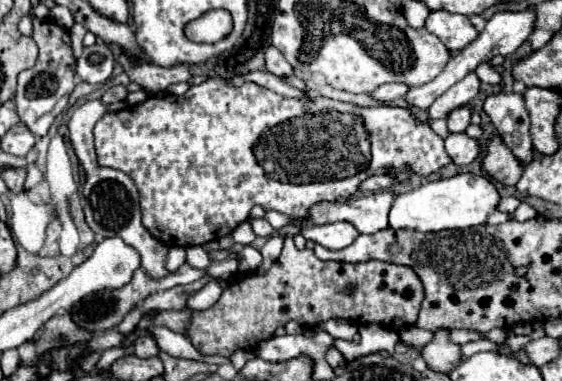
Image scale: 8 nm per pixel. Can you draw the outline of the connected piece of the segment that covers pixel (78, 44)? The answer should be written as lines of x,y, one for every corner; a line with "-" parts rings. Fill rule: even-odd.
75,23
73,27
71,27
71,39
73,39
73,55
75,57
79,57
81,55
81,51
83,51
83,35
87,33
87,29
83,27
83,25
79,25
79,23

